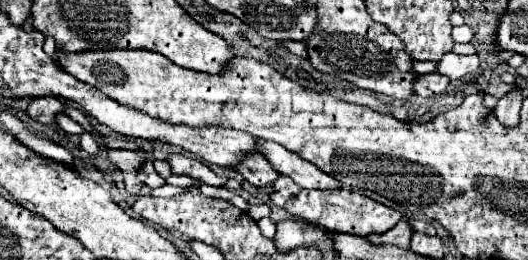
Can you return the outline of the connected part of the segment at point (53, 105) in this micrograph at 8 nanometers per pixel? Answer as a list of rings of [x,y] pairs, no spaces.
[[[53,95],[33,97],[27,107],[27,115],[31,115],[33,119],[39,119],[41,123],[55,123],[55,115],[59,111],[63,111],[63,103]]]

